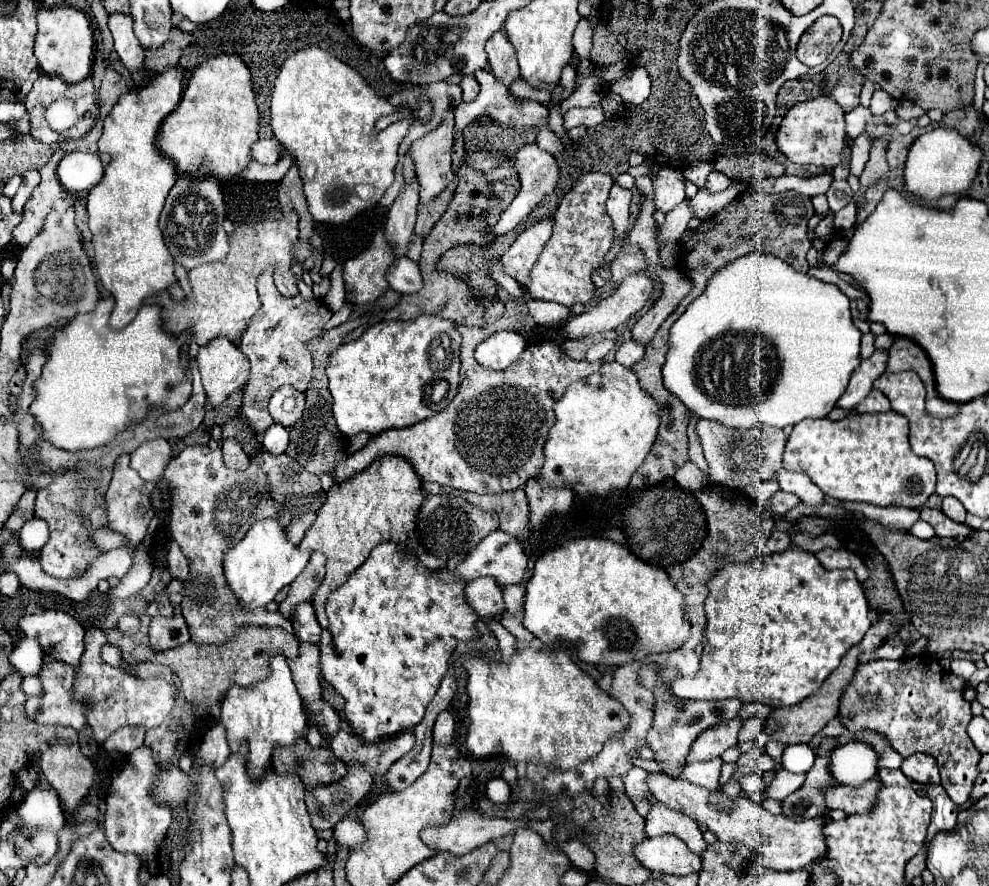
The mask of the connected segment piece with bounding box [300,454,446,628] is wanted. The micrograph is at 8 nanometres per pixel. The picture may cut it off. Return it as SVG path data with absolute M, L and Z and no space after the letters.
M396 454L380 456L352 478L332 484L324 506L318 510L316 522L300 542L300 548L304 550L318 550L326 554L326 574L312 596L316 618L322 628L328 628L328 618L324 612L328 594L342 586L350 574L366 562L372 548L380 542L390 540L402 546L408 546L406 542L410 542L410 548L414 548L422 566L432 570L446 567L444 560L424 550L420 536L416 534L416 518L426 498L428 494L424 492L422 480L418 478L414 466Z

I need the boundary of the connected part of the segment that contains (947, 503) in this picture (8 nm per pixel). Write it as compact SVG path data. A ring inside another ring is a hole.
M946 496L944 502L942 502L942 512L946 516L950 516L952 520L956 522L964 522L964 516L966 516L966 508L960 504L960 500L956 500L954 496Z

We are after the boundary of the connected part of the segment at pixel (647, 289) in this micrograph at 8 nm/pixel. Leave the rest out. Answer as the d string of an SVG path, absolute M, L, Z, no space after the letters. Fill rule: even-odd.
M646 272L628 274L628 276L622 280L622 284L618 286L618 290L616 290L610 298L602 300L596 308L588 310L588 312L584 312L584 314L580 314L580 316L572 316L572 318L564 324L564 332L566 332L568 336L572 336L572 338L584 338L584 336L588 336L588 334L614 330L614 328L618 328L620 324L624 324L632 314L636 314L636 312L650 300L652 292L654 292L654 284L652 284L652 280L646 276Z

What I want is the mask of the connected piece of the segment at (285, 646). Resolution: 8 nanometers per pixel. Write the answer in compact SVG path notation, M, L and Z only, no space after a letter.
M238 626L236 634L224 642L222 646L214 644L198 644L198 642L186 642L184 646L176 646L168 652L154 654L146 646L138 646L134 650L134 656L138 662L152 662L152 664L164 664L172 672L178 674L182 682L182 694L188 702L192 702L194 710L198 714L208 714L210 708L220 702L226 694L226 690L232 684L250 686L258 680L262 680L268 674L268 660L272 654L284 654L286 658L294 658L298 654L298 640L294 634L288 634L284 628L258 628L258 626Z

